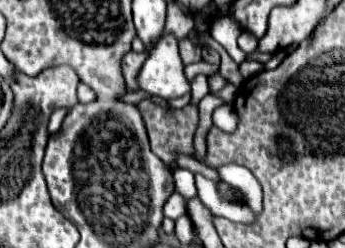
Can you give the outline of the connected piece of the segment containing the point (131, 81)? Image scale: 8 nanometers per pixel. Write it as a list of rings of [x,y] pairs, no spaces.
[[[129,51],[129,53],[123,57],[123,77],[125,77],[127,85],[129,85],[133,91],[139,91],[137,73],[141,71],[141,65],[145,63],[145,59],[147,59],[147,51],[143,51],[143,53]]]

